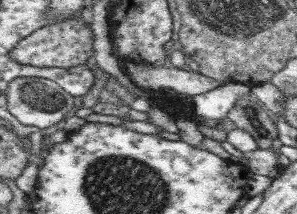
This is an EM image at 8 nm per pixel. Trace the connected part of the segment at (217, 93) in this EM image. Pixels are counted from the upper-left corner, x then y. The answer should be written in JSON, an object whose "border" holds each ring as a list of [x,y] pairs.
{"border":[[[225,82],[212,91],[207,91],[190,98],[194,114],[207,120],[220,120],[243,97],[250,96],[251,85],[240,82]]]}

